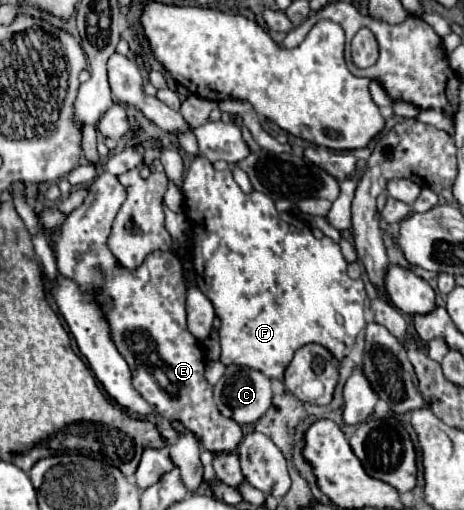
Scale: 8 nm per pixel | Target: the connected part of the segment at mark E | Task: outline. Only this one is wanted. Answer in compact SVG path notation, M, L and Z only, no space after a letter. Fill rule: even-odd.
M102 173L90 183L84 203L71 213L66 213L64 229L60 229L60 247L52 245L54 255L56 255L58 273L62 277L74 281L78 285L80 293L94 295L94 303L100 307L104 319L108 321L110 337L112 337L116 349L130 365L134 389L152 407L156 407L156 411L162 417L166 417L170 421L180 421L186 429L198 433L204 441L204 449L208 449L212 453L236 451L236 447L242 439L242 429L234 419L228 419L218 411L218 407L212 399L212 385L204 377L204 367L206 367L204 351L200 347L200 341L186 327L186 285L182 281L182 265L180 265L178 257L172 251L168 251L168 253L152 251L152 253L148 253L148 257L144 259L144 263L140 267L126 269L118 263L118 259L114 257L114 253L108 247L112 223L114 223L114 217L116 217L118 209L122 207L124 199L126 199L126 189L110 173Z

